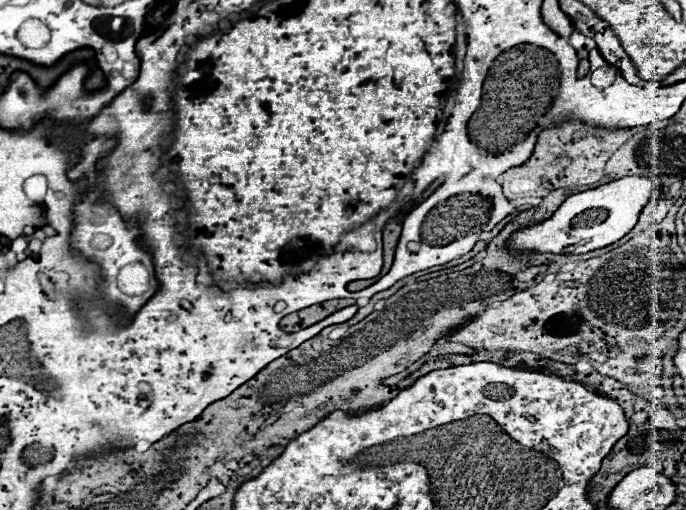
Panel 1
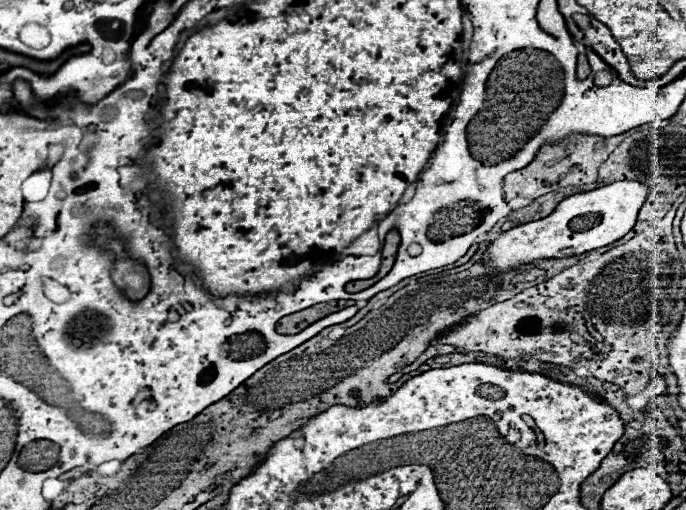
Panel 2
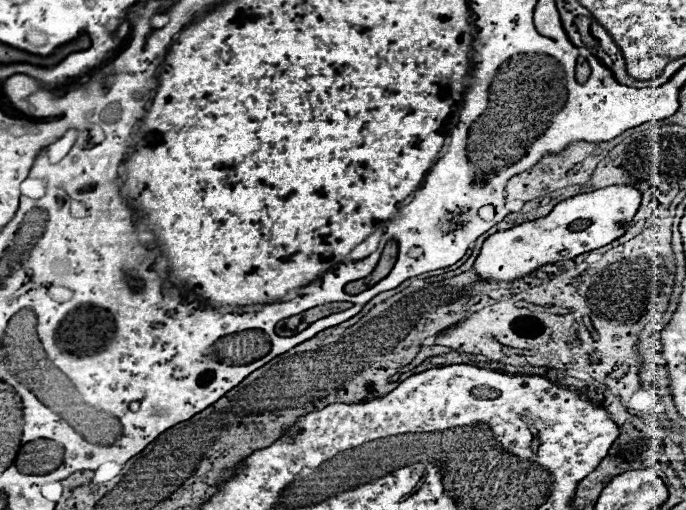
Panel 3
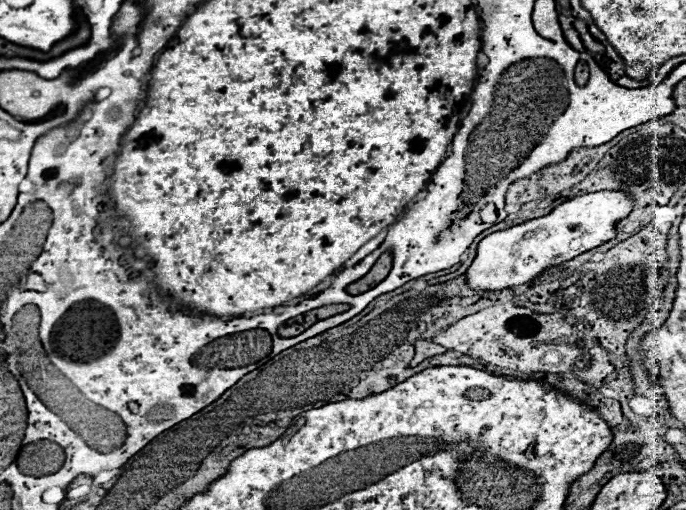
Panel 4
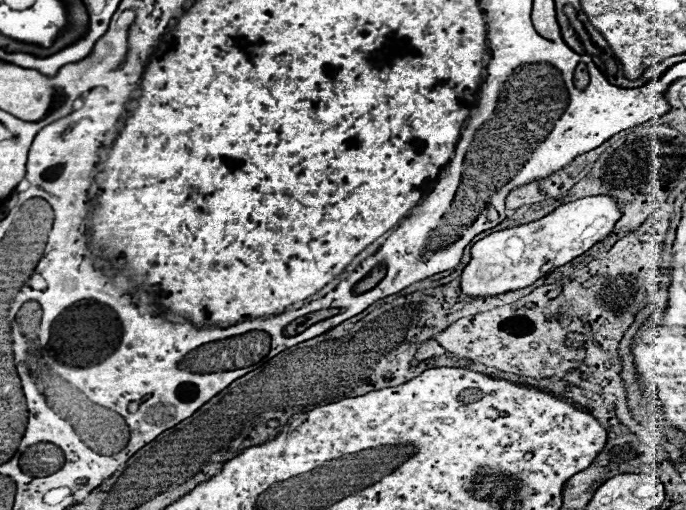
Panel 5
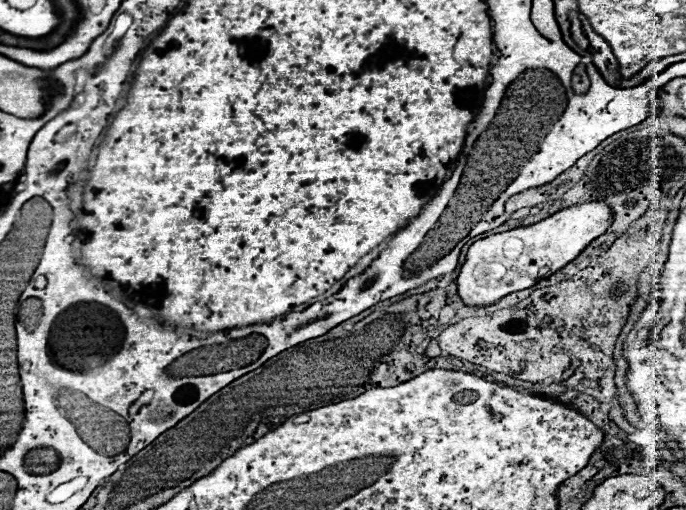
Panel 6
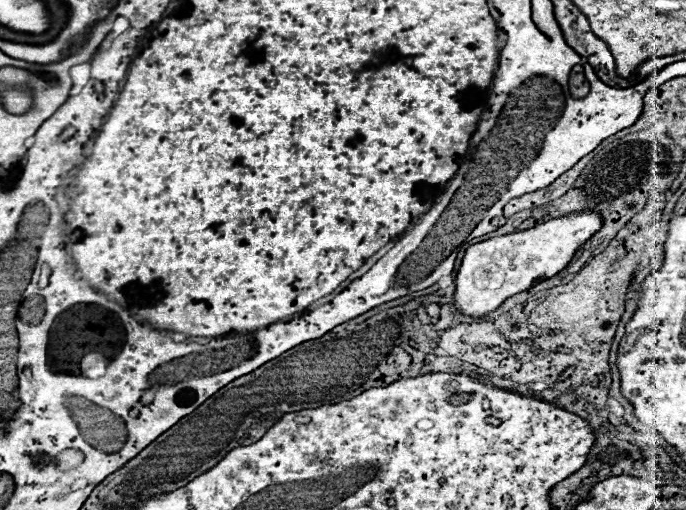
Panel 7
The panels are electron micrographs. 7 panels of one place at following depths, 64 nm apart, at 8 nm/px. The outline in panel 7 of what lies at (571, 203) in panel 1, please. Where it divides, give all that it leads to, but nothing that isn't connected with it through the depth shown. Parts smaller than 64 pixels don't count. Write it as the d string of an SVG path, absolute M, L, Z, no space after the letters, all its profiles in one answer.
M578 210L568 216L552 218L522 232L510 232L478 244L472 244L462 260L456 276L454 302L466 316L482 318L496 310L506 298L530 290L538 280L556 276L572 260L576 250L602 228L602 214L594 210Z

